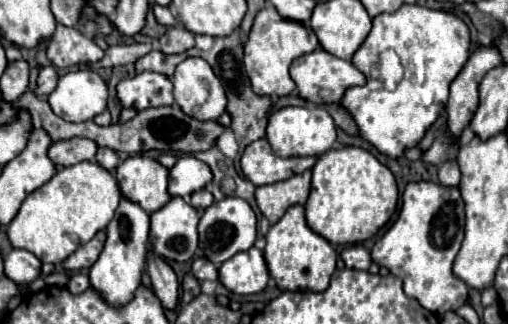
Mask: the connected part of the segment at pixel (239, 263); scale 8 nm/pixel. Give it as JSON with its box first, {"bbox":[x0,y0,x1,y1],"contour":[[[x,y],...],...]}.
{"bbox":[219,247,269,295],"contour":[[[251,247],[249,251],[237,253],[229,261],[225,261],[219,269],[219,281],[237,295],[261,293],[269,281],[263,251]]]}

